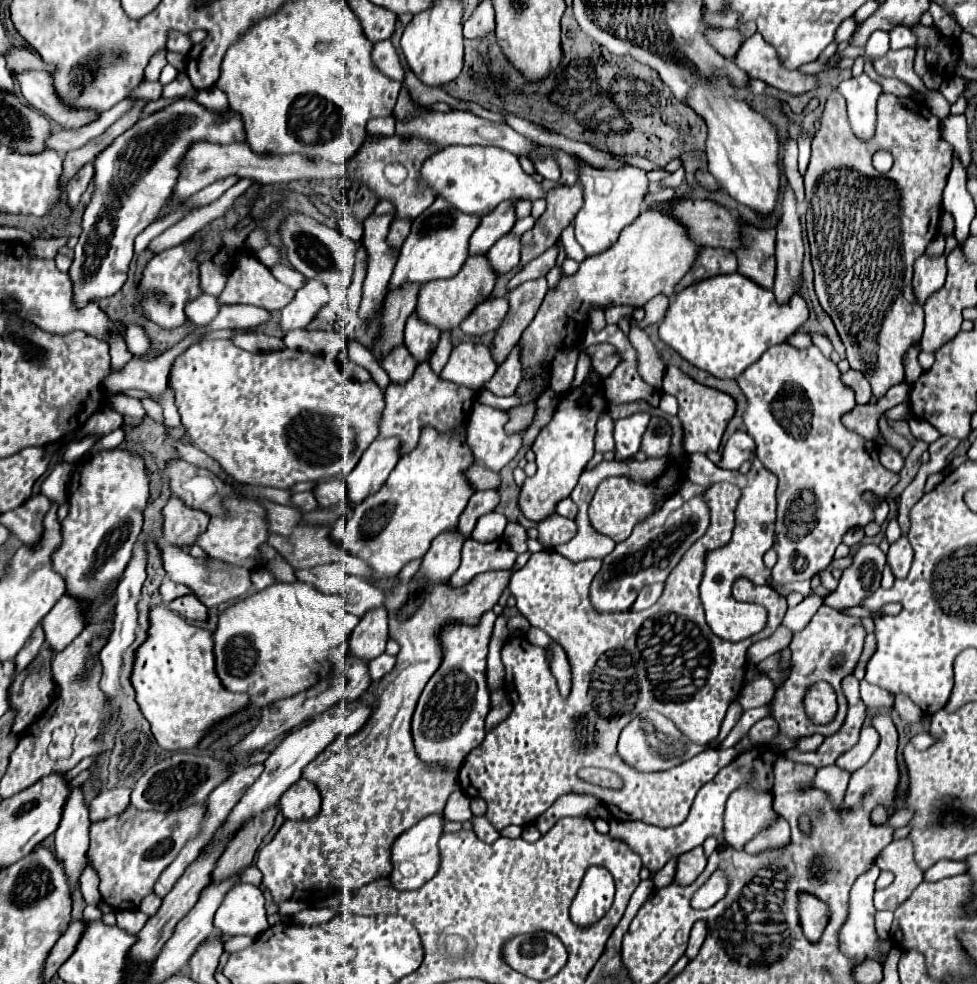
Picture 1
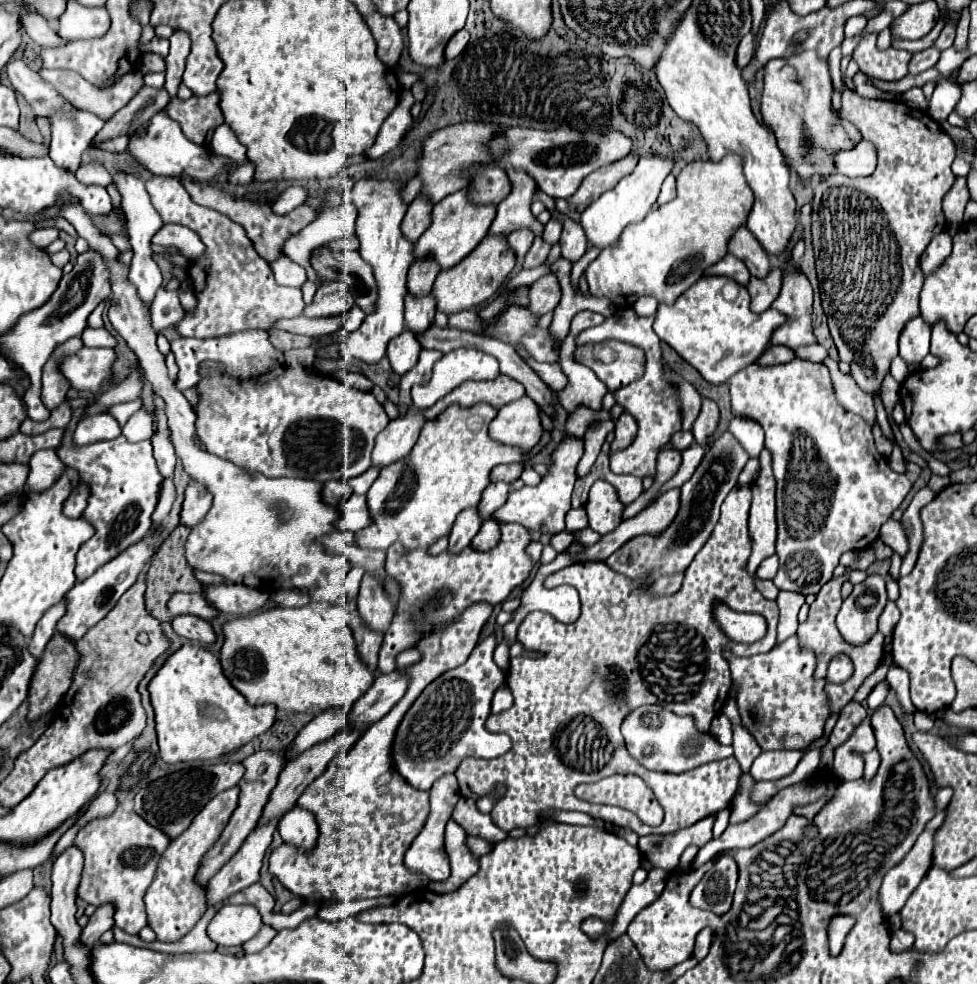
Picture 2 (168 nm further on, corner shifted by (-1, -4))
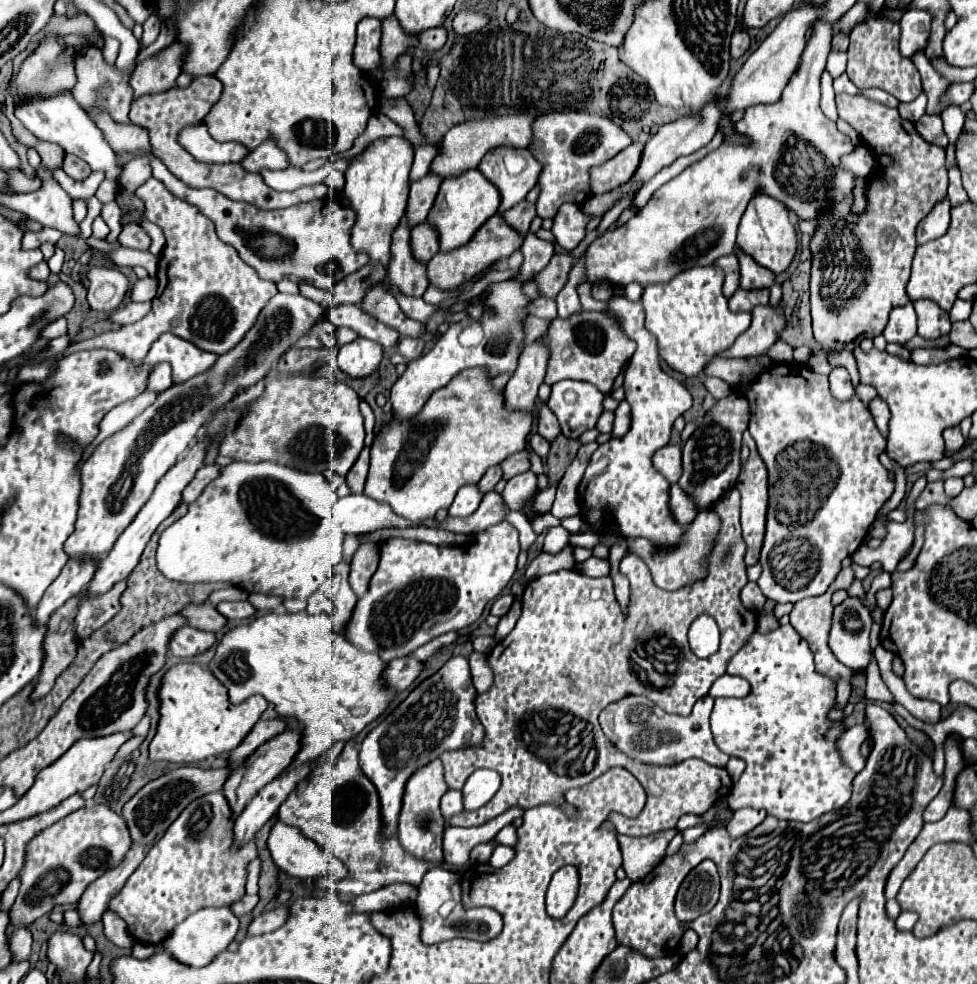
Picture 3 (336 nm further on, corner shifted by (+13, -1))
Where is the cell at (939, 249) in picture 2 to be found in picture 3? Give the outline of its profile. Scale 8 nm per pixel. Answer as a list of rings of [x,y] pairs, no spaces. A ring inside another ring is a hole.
[[[941,201],[933,207],[933,211],[917,225],[917,245],[925,245],[941,235],[945,235],[949,227],[949,201]]]

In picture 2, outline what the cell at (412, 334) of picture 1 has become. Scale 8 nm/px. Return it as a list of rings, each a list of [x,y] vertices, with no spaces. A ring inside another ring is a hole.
[[[433,294],[425,296],[405,296],[405,318],[407,318],[407,328],[411,332],[423,332],[431,326],[433,316],[437,310],[437,302]]]

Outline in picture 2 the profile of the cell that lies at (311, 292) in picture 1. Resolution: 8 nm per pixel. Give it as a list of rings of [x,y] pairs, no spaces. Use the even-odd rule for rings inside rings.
[[[325,282],[317,288],[315,300],[311,306],[303,310],[305,316],[311,318],[325,318],[325,316],[339,316],[347,314],[355,306],[355,300],[351,298],[349,288],[343,282]]]

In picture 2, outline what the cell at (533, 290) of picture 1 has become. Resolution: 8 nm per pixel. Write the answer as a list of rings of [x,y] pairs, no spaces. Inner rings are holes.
[[[547,274],[547,276],[539,278],[529,290],[529,300],[531,300],[529,308],[537,316],[555,310],[555,306],[561,300],[561,286],[559,286],[557,278],[553,274]]]

